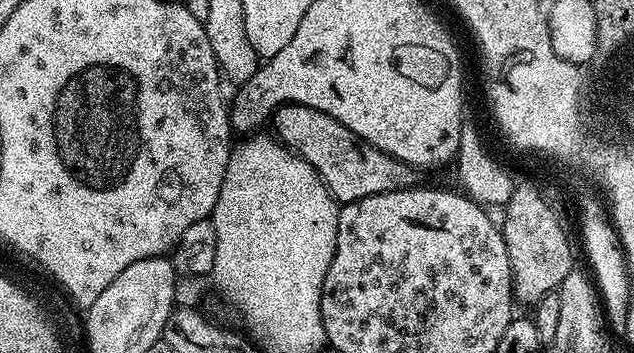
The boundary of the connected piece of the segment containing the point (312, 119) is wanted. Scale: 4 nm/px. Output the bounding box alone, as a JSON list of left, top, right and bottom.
[271,104,414,203]

